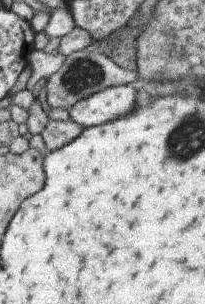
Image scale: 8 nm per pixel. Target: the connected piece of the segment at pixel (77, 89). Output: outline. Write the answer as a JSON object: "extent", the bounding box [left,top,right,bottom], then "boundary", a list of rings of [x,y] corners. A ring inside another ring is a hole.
{"extent":[46,52,138,110],"boundary":[[[74,52],[68,54],[57,71],[48,76],[46,80],[46,102],[52,107],[70,110],[72,104],[80,102],[82,98],[88,98],[91,94],[118,85],[134,84],[137,79],[138,70],[124,70],[118,67],[110,57],[100,52]]]}

